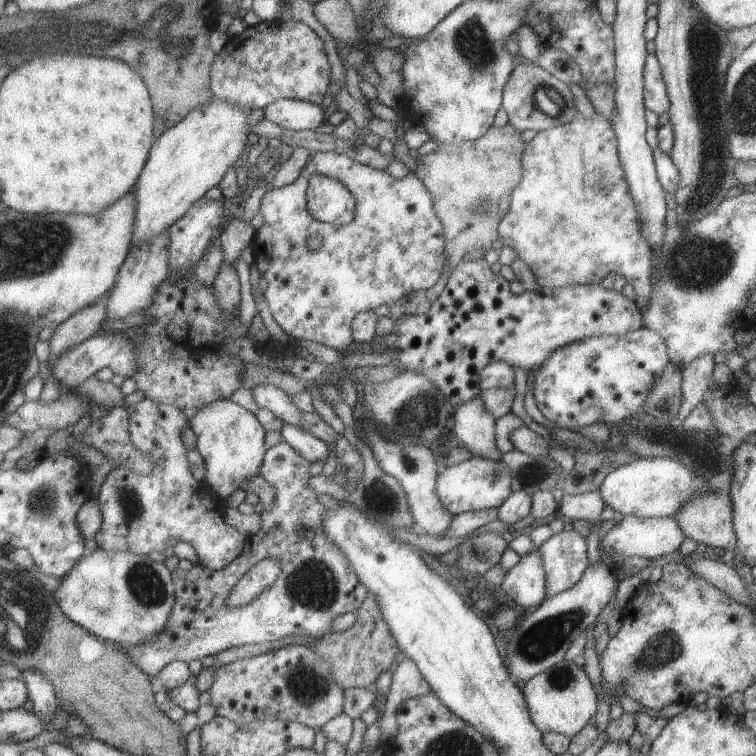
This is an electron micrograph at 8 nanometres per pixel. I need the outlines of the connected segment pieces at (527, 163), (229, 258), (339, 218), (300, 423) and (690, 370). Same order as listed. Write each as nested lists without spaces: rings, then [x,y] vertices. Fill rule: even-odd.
[[[594,110],[590,118],[577,113],[564,125],[537,131],[521,157],[522,179],[513,189],[508,211],[497,225],[502,244],[514,250],[533,273],[539,287],[600,284],[609,273],[621,275],[634,288],[634,301],[646,309],[651,292],[651,250],[641,236],[638,216],[616,151],[610,122]]]
[[[232,218],[220,236],[222,245],[225,251],[225,258],[228,263],[233,264],[237,258],[240,258],[243,248],[251,247],[253,244],[256,232],[253,224],[239,220],[239,218]]]
[[[313,175],[308,188],[308,207],[313,218],[335,226],[349,224],[356,215],[356,198],[339,180]]]
[[[257,385],[252,388],[255,400],[283,422],[314,434],[330,445],[337,445],[340,434],[337,434],[317,413],[308,413],[298,409],[292,403],[291,395],[273,385]]]
[[[702,352],[680,368],[682,401],[677,417],[681,421],[703,400],[708,389],[714,384],[713,365],[713,355],[710,352]]]

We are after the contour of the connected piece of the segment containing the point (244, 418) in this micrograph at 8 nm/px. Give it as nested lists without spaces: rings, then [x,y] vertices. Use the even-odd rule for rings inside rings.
[[[231,399],[218,400],[201,407],[192,416],[191,428],[197,436],[197,448],[206,458],[208,473],[205,483],[221,503],[240,488],[244,480],[260,474],[268,451],[265,446],[267,432],[254,412]]]

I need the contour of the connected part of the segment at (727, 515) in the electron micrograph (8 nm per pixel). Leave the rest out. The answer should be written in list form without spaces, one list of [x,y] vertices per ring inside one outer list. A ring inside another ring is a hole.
[[[716,492],[702,493],[701,495],[692,495],[680,509],[678,509],[673,518],[681,532],[691,540],[697,543],[703,543],[709,550],[718,553],[731,552],[736,548],[736,536],[732,527],[732,506],[728,495],[724,497],[717,496]]]

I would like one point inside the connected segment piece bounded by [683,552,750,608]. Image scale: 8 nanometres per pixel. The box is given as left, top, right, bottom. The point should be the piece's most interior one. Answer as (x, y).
(723, 577)

